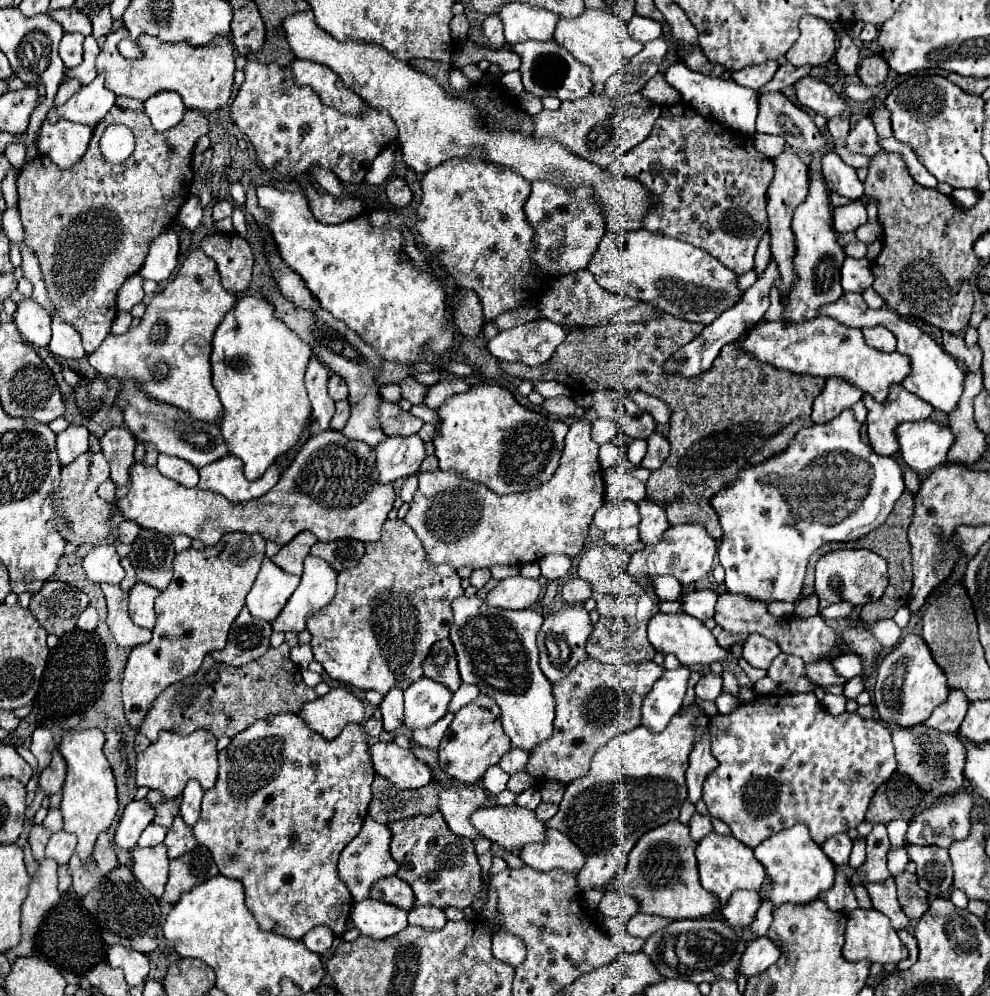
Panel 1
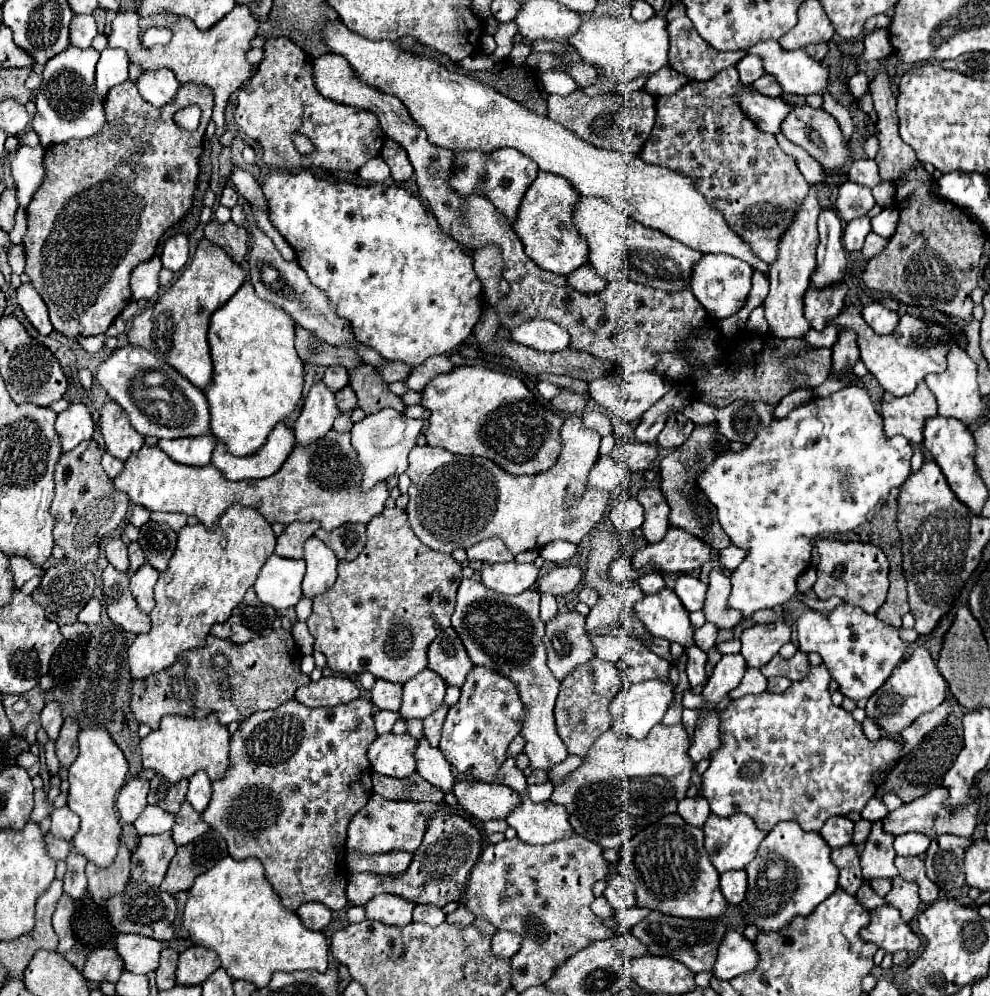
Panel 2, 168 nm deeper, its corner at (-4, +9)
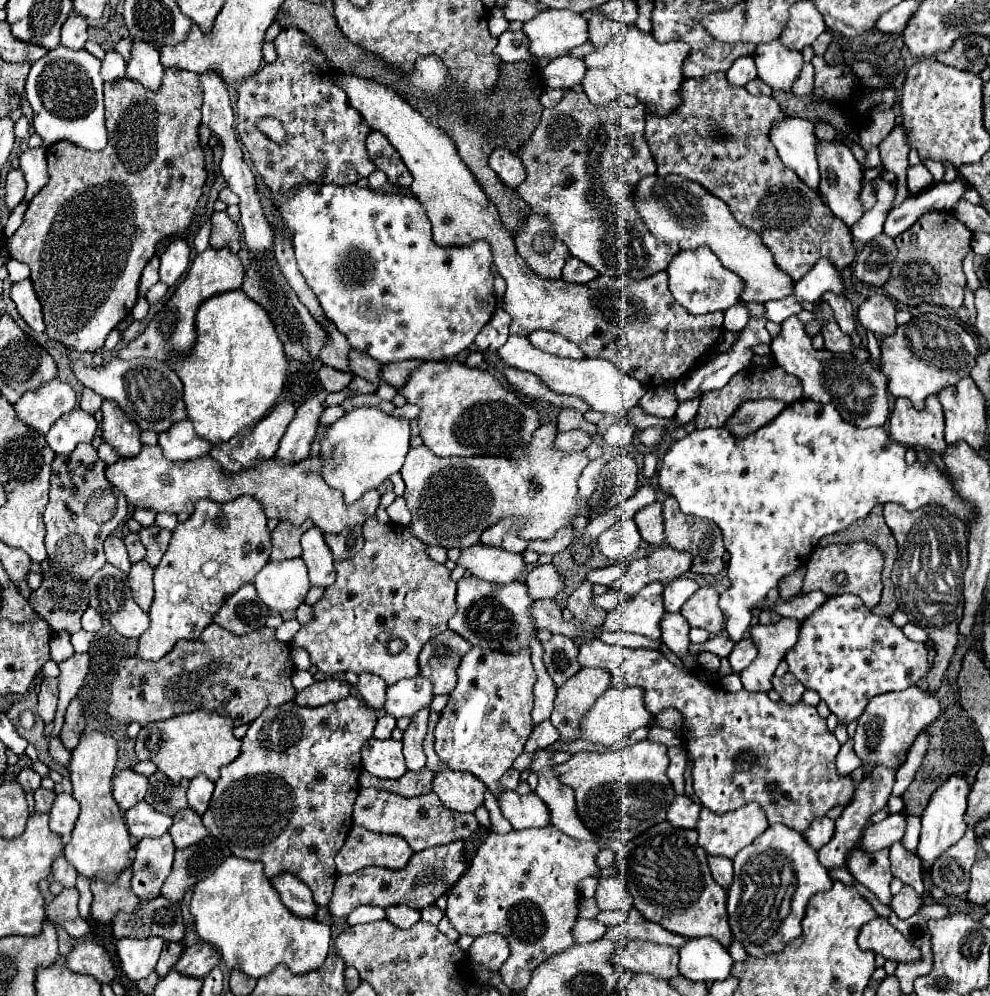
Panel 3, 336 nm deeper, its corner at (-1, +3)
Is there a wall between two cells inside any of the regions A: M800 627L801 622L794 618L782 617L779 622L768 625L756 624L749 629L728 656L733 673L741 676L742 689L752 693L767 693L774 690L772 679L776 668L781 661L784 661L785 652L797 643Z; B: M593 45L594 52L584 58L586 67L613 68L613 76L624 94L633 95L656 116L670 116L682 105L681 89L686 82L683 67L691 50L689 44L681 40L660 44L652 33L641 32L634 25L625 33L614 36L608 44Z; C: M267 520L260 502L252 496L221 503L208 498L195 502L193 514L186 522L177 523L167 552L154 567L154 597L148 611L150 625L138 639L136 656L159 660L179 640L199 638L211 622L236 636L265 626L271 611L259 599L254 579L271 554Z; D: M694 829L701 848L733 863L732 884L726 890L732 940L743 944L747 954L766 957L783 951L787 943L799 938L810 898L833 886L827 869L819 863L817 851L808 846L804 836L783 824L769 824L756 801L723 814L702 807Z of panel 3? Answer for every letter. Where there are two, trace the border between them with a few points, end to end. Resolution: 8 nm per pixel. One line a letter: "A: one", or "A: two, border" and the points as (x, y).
A: two, border (746, 634), (756, 646), (756, 655), (740, 674)
B: one
C: two, border (253, 583), (248, 581), (241, 585), (212, 617), (214, 621)
D: two, border (770, 824), (745, 845), (732, 860)

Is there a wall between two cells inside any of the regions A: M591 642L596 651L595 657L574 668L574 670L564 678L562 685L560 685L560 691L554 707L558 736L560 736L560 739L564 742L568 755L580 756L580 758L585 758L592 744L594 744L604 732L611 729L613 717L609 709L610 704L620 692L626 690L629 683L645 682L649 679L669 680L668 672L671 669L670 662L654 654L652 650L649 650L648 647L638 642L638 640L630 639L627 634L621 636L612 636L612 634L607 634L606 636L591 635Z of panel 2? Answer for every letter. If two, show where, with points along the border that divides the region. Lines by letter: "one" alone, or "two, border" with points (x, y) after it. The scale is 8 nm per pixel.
A: two, border (594, 657), (611, 662), (629, 682)

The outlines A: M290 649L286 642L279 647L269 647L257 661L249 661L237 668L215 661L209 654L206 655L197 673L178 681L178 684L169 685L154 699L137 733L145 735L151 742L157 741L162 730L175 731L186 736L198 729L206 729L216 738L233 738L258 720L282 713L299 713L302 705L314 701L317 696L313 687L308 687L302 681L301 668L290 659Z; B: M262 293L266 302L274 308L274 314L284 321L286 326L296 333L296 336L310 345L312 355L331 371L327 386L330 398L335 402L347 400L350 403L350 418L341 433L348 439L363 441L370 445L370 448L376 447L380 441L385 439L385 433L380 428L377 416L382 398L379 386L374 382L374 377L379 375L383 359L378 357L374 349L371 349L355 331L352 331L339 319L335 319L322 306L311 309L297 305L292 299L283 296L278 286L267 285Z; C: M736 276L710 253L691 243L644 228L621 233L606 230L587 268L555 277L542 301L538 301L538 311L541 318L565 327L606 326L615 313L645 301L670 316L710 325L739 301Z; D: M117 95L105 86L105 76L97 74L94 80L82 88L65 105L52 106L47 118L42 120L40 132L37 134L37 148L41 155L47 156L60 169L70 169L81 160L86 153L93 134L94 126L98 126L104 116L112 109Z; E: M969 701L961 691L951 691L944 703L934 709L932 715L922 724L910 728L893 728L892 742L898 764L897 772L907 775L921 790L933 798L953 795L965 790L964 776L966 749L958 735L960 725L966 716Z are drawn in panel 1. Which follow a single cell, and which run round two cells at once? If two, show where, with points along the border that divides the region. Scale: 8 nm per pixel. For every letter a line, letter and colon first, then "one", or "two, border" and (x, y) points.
A: one
B: two, border (331, 374), (337, 374), (345, 382), (348, 390), (347, 400)
C: two, border (587, 267), (587, 270), (603, 288), (630, 296), (638, 302)
D: two, border (47, 117), (50, 121), (63, 117), (81, 124), (88, 124), (92, 128)
E: two, border (921, 725), (939, 730), (957, 734)

